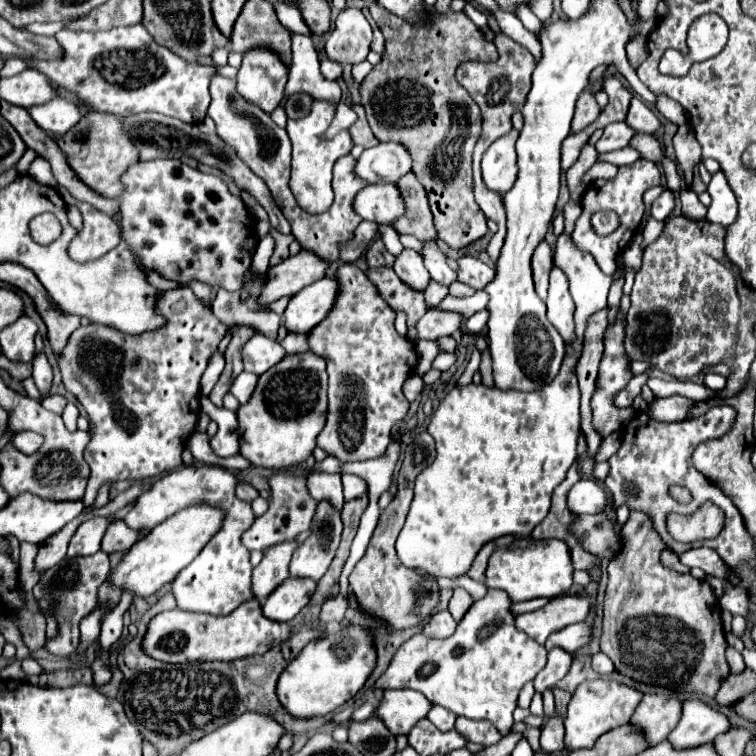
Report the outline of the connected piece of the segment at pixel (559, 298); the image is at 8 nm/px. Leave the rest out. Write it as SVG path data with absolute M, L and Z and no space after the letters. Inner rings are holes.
M552 268L552 272L550 272L550 288L548 288L546 306L548 306L548 320L558 328L558 332L562 334L562 338L566 342L568 340L572 342L574 302L568 292L568 280L566 280L564 272L560 272L560 268Z

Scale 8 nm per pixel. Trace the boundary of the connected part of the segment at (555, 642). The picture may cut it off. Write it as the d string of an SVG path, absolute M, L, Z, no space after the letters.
M578 622L578 624L570 624L560 632L554 632L548 638L546 648L552 650L554 646L562 646L566 652L578 652L580 648L588 646L592 640L592 626L588 622Z

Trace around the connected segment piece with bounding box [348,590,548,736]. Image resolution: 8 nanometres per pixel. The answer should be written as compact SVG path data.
M488 590L484 598L470 606L450 638L434 640L424 634L412 636L398 648L388 670L374 686L364 690L362 696L348 706L350 712L362 706L376 688L412 688L422 692L432 704L444 706L470 720L488 720L502 736L508 736L514 724L512 712L518 706L518 692L544 668L548 654L544 646L536 644L514 626L510 606L512 600L506 592Z

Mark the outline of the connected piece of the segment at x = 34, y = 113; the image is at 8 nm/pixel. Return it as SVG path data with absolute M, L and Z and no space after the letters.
M56 98L48 104L42 106L34 106L28 110L32 120L48 134L56 134L62 136L64 132L68 132L72 126L78 124L78 120L82 118L80 108L66 100L66 98Z

